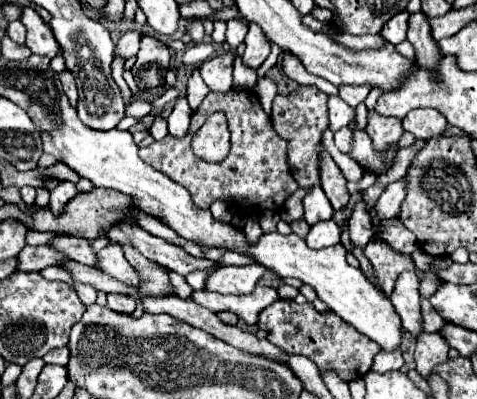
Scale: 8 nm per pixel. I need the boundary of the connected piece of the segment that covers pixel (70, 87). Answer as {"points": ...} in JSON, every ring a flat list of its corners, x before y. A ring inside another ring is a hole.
{"points":[[65,71,59,77,61,77,61,83,63,83,63,91,69,97,71,105,77,107,77,85,75,85,75,77,71,75,71,71]]}

